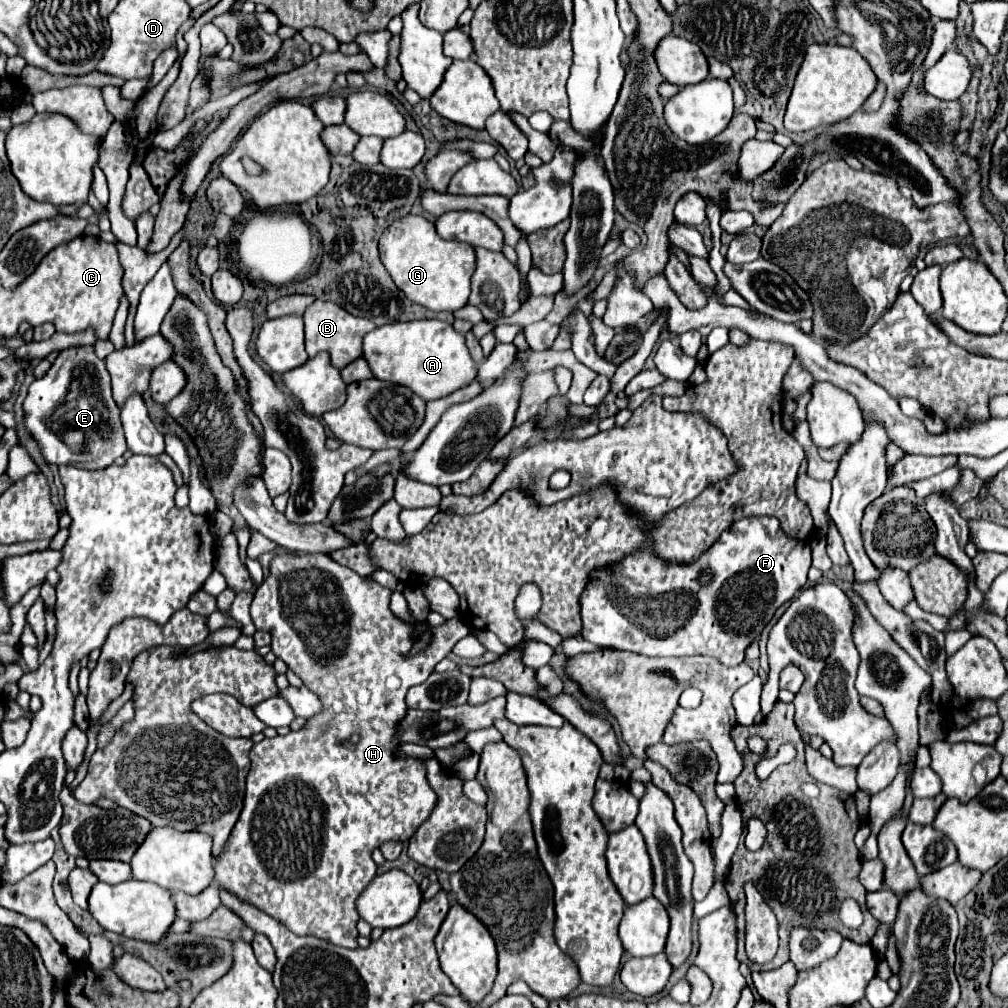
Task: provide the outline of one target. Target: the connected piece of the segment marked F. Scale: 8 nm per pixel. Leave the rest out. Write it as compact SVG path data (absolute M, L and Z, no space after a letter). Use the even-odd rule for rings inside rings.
M746 518L734 522L716 544L698 558L694 564L672 566L656 558L648 548L620 566L620 570L602 570L590 580L582 594L582 638L606 648L630 650L644 656L712 656L724 666L738 666L744 662L746 648L760 638L764 626L772 620L774 612L788 600L792 600L802 586L810 570L810 546L806 542L784 536L778 520ZM710 570L712 580L700 584L700 572Z

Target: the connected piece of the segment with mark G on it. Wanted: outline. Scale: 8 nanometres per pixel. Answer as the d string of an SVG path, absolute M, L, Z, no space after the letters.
M408 214L394 220L380 238L378 250L390 278L412 302L434 312L454 312L468 302L470 276L474 274L476 264L474 248L464 242L442 240L434 232L432 222L428 222L426 218Z

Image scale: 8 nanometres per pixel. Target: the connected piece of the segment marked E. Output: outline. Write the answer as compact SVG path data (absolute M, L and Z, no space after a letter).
M90 346L62 350L54 360L54 364L50 366L50 370L42 378L30 384L28 394L22 402L22 410L24 410L24 428L38 442L40 452L48 464L56 466L72 464L84 470L100 470L110 466L116 458L120 458L126 452L126 440L120 424L120 406L112 398L110 374L106 370L104 360L96 358Z

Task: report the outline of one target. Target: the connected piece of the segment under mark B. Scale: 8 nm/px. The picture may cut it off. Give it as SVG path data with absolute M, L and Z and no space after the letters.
M316 300L312 306L306 308L304 312L304 330L306 330L306 352L310 358L314 358L318 352L328 352L330 362L334 368L342 370L346 364L362 356L362 338L366 332L374 330L376 326L370 324L368 320L350 316L344 308L340 308L334 302L324 302Z

